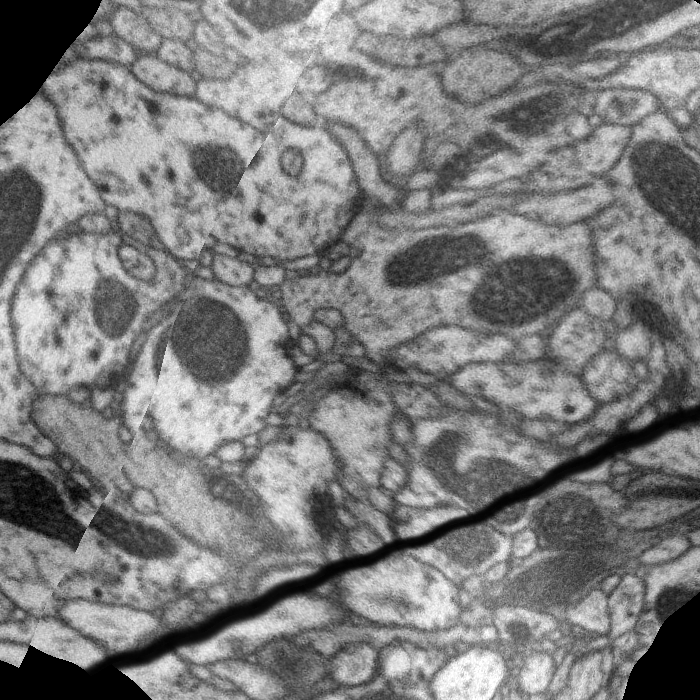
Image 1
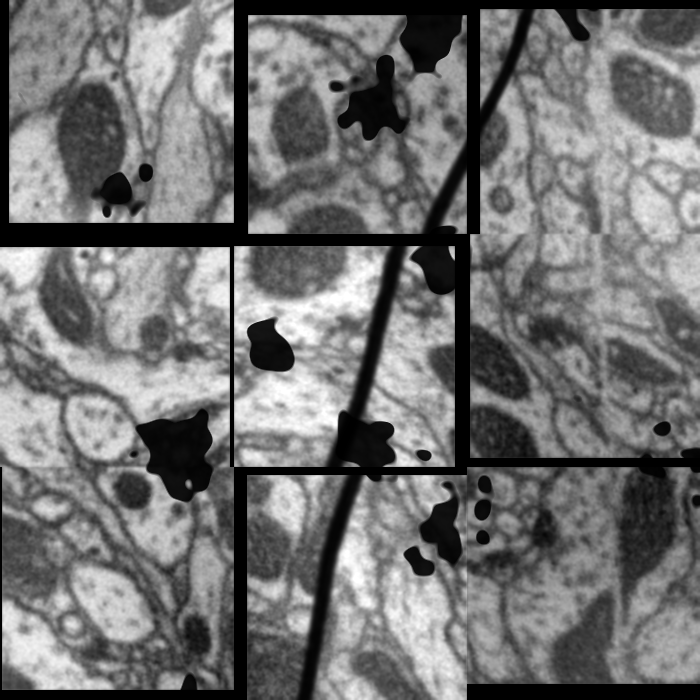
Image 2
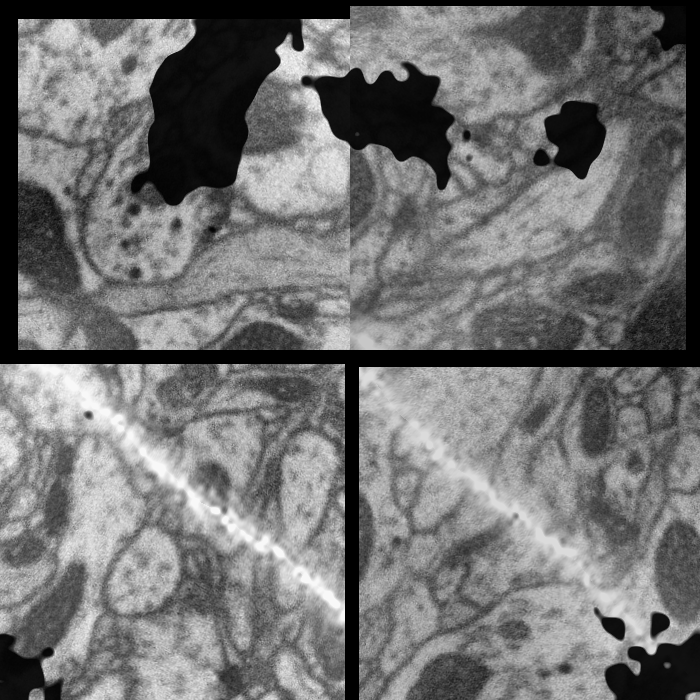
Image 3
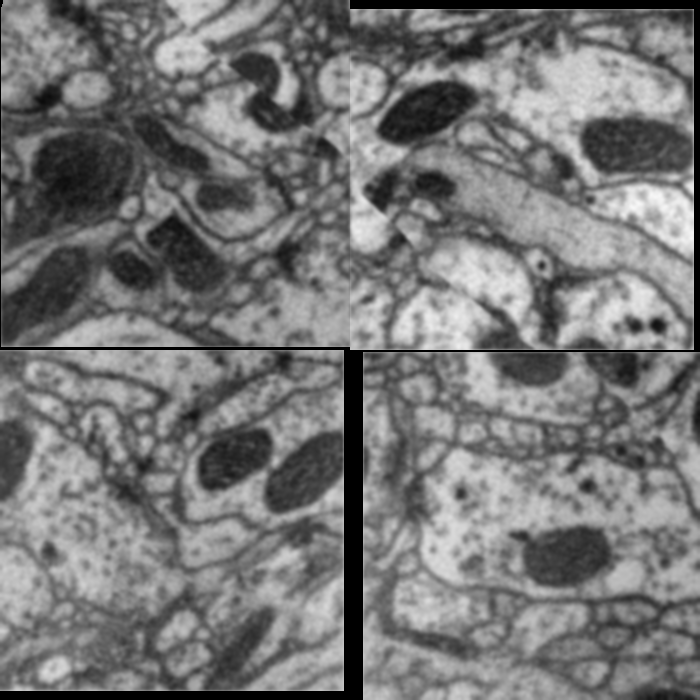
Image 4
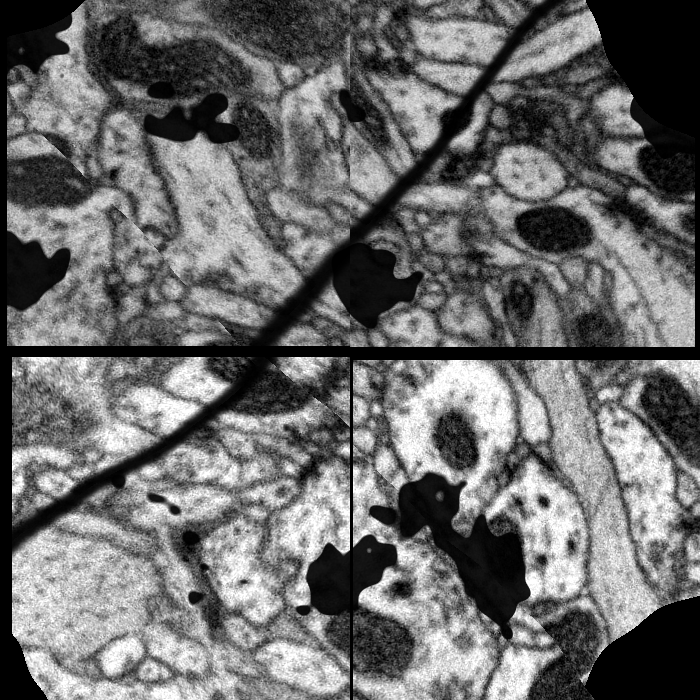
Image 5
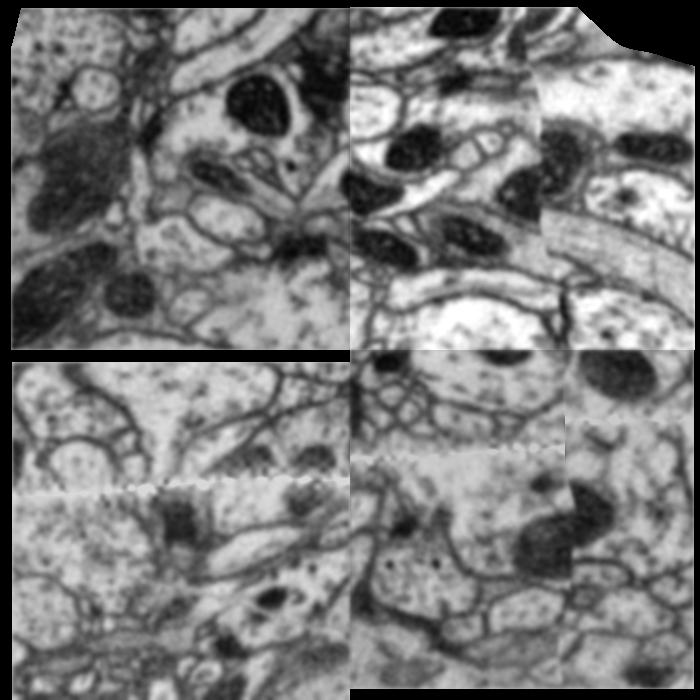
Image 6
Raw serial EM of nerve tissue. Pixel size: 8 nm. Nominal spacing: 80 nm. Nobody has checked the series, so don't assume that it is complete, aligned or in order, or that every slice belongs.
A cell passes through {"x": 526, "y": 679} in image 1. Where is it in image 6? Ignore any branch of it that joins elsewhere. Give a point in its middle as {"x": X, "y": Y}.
{"x": 93, "y": 89}

